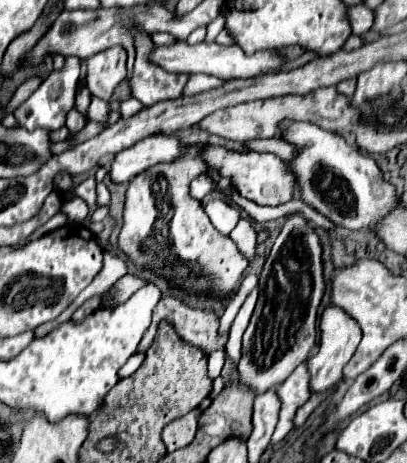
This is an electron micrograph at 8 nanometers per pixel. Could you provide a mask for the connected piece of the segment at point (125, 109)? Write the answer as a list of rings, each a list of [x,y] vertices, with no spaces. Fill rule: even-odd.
[[[126,99],[120,105],[120,119],[130,119],[132,115],[136,115],[138,111],[142,111],[142,103],[138,103],[138,99]]]

